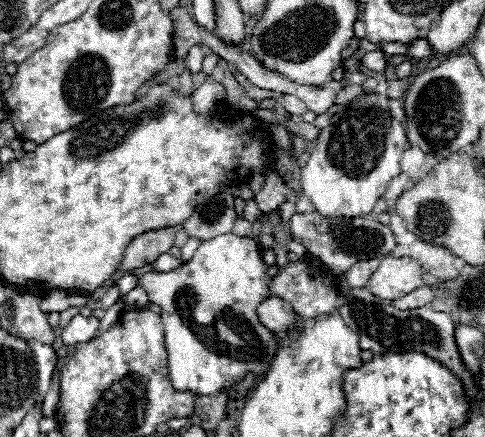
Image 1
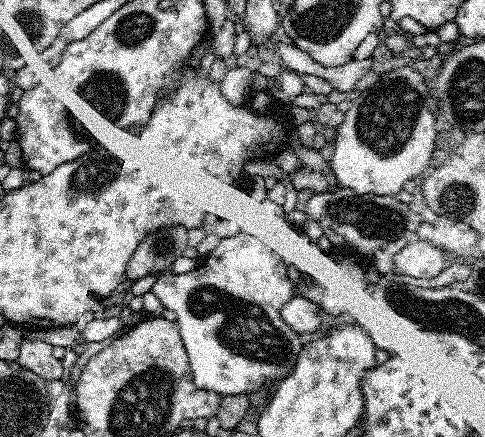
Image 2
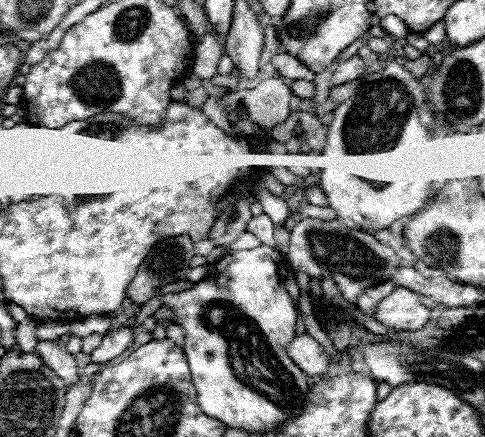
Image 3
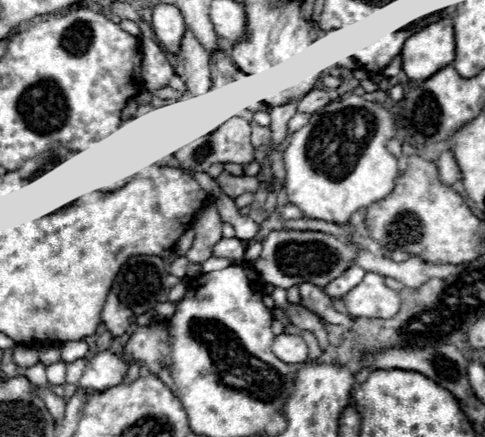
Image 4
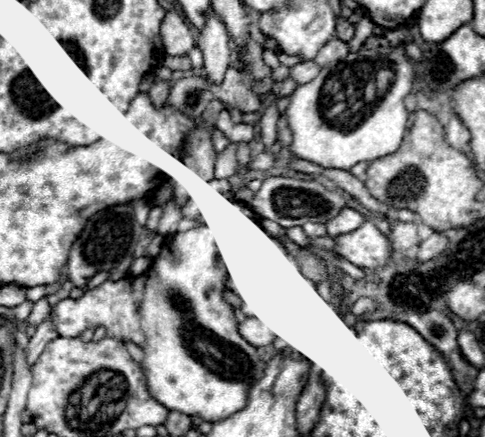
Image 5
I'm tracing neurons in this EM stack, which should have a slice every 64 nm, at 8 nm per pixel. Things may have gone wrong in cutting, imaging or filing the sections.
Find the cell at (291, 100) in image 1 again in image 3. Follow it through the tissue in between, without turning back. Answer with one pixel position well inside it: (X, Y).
(306, 91)

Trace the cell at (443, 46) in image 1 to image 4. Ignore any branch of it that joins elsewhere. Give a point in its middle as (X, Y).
(427, 51)

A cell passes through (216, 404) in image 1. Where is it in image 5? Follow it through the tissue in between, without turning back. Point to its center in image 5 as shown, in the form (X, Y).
(178, 424)

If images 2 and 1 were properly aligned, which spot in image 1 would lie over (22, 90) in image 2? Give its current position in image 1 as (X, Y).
(14, 62)

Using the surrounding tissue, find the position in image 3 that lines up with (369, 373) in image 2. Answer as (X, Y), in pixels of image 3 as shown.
(373, 409)

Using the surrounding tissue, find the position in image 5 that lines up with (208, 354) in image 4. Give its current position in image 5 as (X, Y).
(168, 319)

